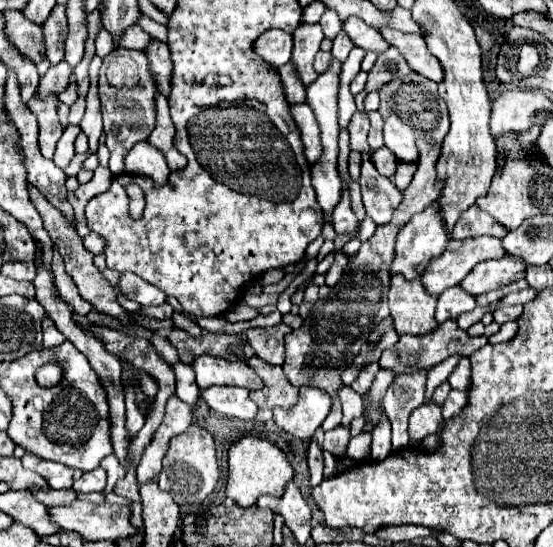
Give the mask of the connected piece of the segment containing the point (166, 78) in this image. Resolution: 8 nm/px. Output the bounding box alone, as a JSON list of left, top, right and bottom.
[147,39,171,95]

